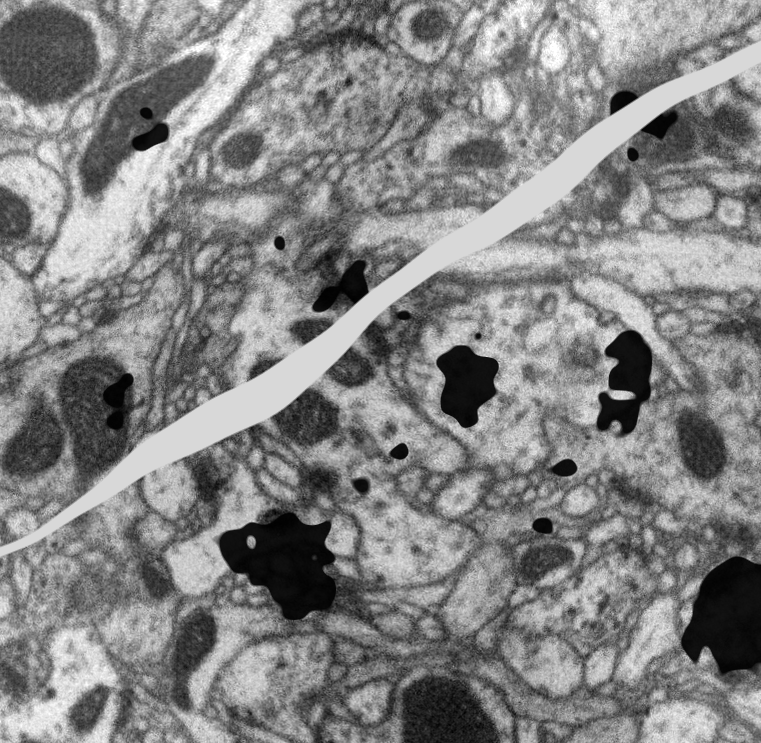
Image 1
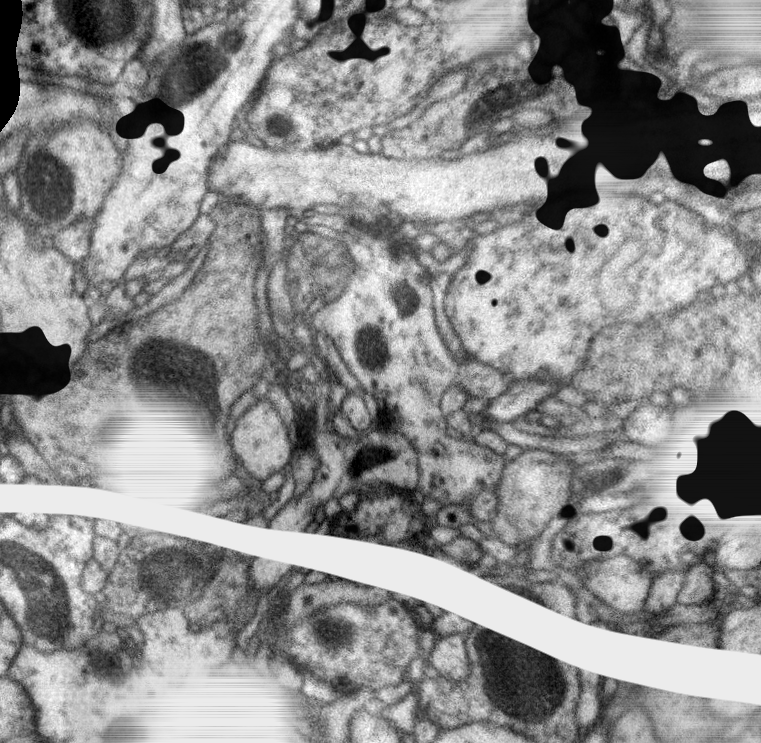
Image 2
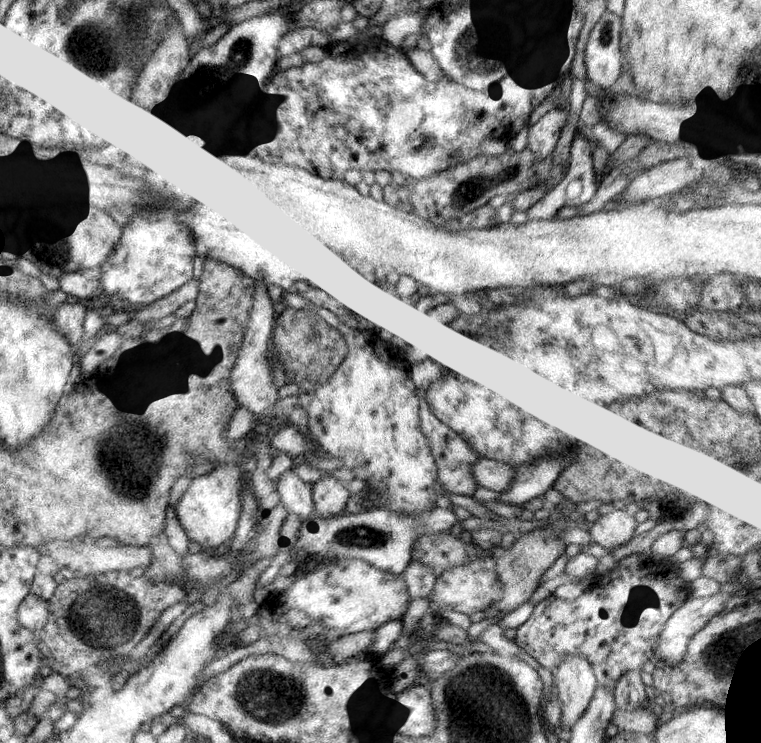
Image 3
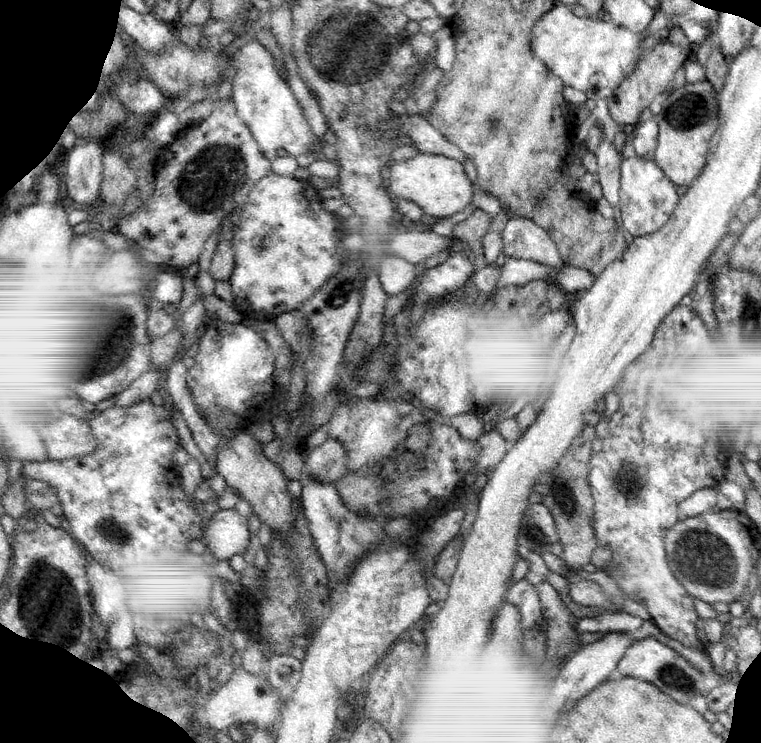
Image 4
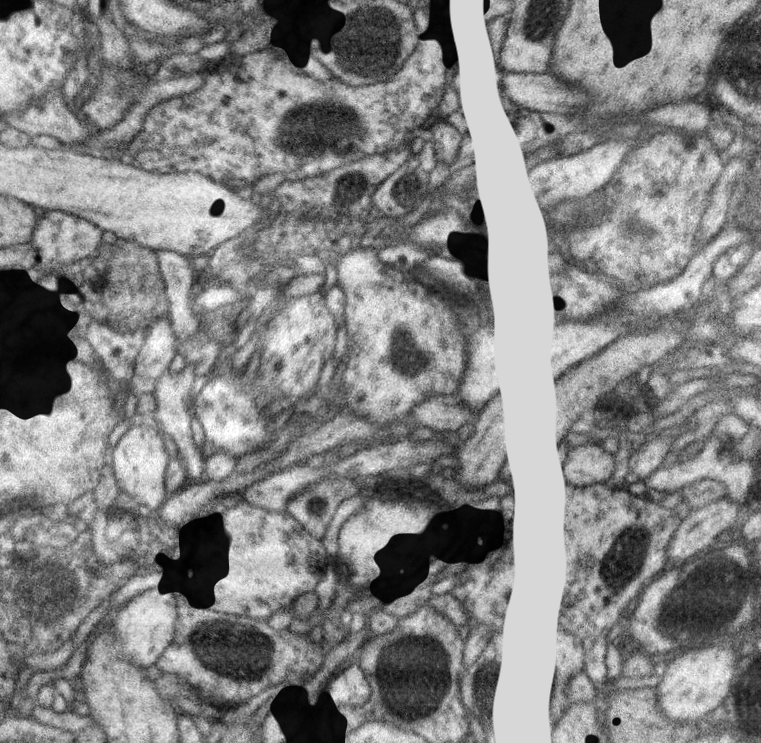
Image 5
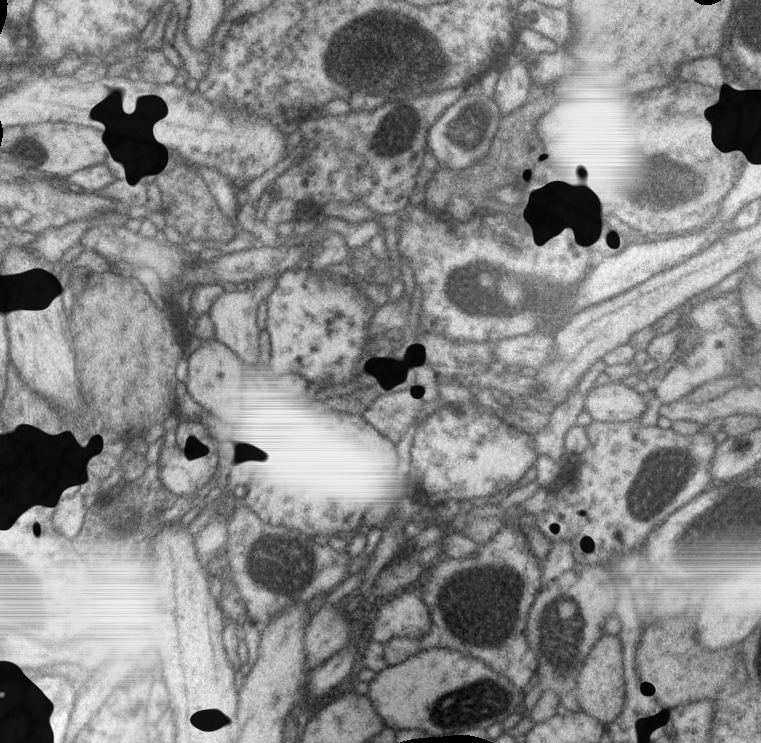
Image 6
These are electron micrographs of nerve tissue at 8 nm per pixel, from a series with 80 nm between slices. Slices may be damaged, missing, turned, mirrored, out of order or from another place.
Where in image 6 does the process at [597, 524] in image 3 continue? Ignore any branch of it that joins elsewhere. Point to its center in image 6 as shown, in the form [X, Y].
[615, 403]

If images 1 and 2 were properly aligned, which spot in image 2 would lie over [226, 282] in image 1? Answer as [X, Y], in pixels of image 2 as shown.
[307, 233]

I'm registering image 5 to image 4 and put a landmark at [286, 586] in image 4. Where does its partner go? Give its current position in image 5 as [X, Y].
[599, 391]

